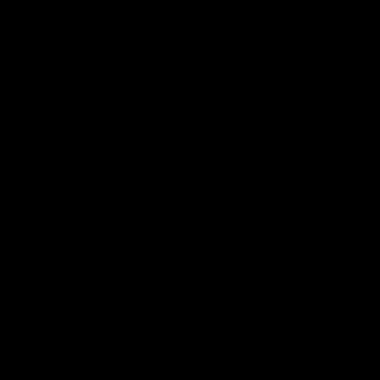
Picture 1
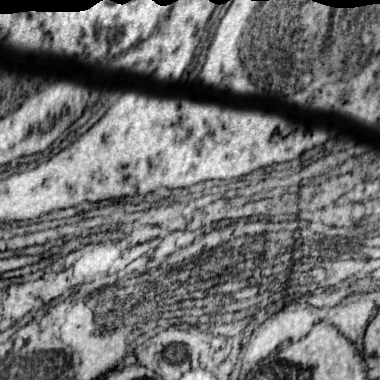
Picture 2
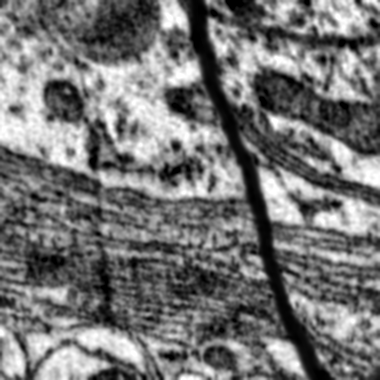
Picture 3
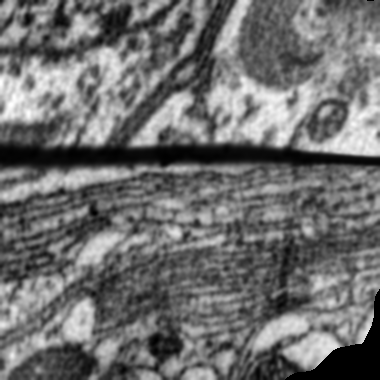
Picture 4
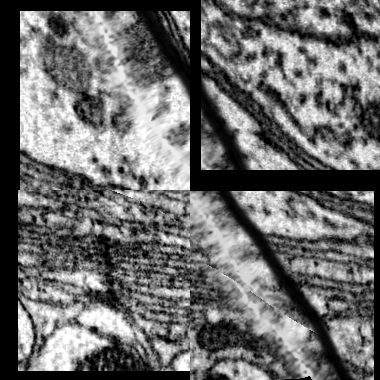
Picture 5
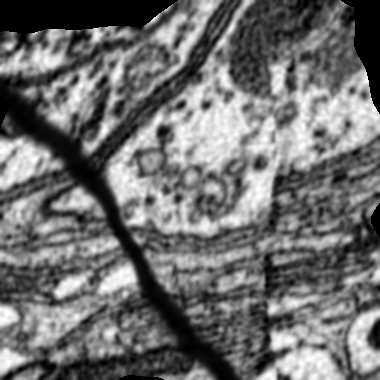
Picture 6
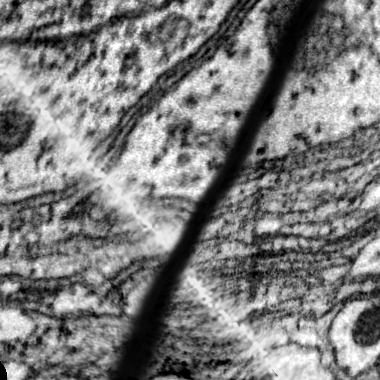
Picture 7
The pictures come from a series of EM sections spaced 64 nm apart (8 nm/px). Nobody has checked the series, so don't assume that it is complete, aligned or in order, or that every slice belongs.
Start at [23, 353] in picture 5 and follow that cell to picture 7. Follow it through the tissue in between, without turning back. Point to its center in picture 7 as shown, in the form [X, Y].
[365, 328]

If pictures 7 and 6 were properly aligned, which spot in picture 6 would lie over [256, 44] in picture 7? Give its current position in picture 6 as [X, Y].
[225, 71]

